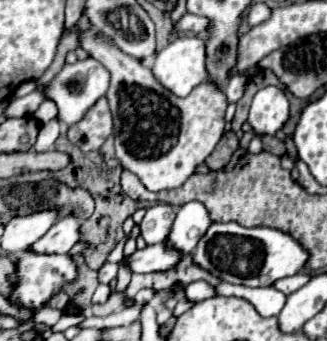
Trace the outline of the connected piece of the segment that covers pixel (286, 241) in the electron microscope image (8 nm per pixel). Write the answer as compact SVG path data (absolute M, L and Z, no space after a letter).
M212 223L192 251L192 261L226 283L268 287L278 279L300 273L308 261L308 253L298 241L278 229L240 227L240 223Z

